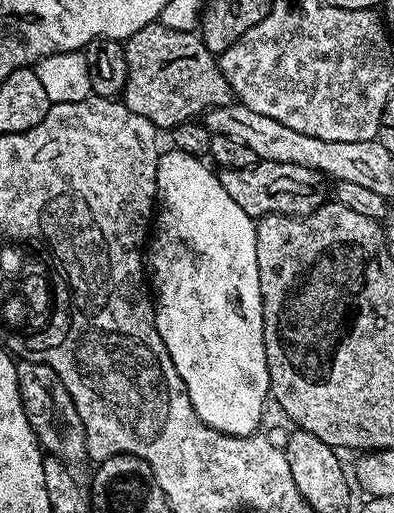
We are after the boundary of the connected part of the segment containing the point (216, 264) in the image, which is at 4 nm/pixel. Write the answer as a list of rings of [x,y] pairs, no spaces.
[[[174,147],[160,152],[157,163],[157,212],[153,217],[153,228],[145,246],[145,273],[149,278],[149,289],[153,294],[155,306],[155,326],[165,343],[165,351],[169,351],[169,359],[173,359],[173,367],[177,367],[177,375],[181,375],[183,385],[187,389],[189,399],[193,403],[193,411],[207,424],[210,429],[221,431],[230,437],[250,437],[256,432],[259,420],[263,417],[263,404],[269,401],[271,384],[267,370],[267,356],[263,342],[263,300],[261,299],[261,283],[257,271],[257,235],[256,222],[221,187],[219,173],[206,160],[182,153]]]

